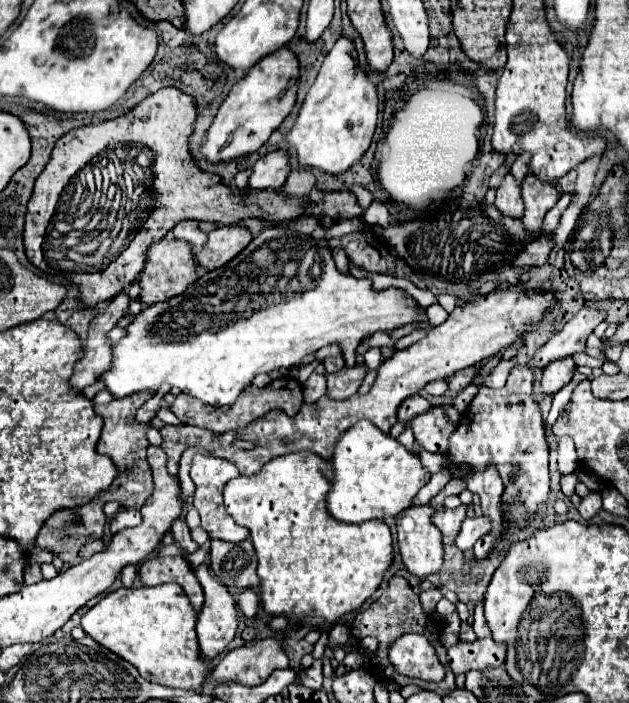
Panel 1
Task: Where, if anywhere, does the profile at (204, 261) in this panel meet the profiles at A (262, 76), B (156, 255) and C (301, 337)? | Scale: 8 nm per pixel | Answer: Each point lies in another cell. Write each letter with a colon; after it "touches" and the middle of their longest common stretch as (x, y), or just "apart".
A: apart
B: touches (195, 262)
C: touches (230, 259)

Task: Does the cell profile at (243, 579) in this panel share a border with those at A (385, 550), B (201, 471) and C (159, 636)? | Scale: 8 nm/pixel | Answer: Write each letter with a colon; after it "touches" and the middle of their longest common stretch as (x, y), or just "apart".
A: touches (256, 562)
B: touches (228, 541)
C: apart

